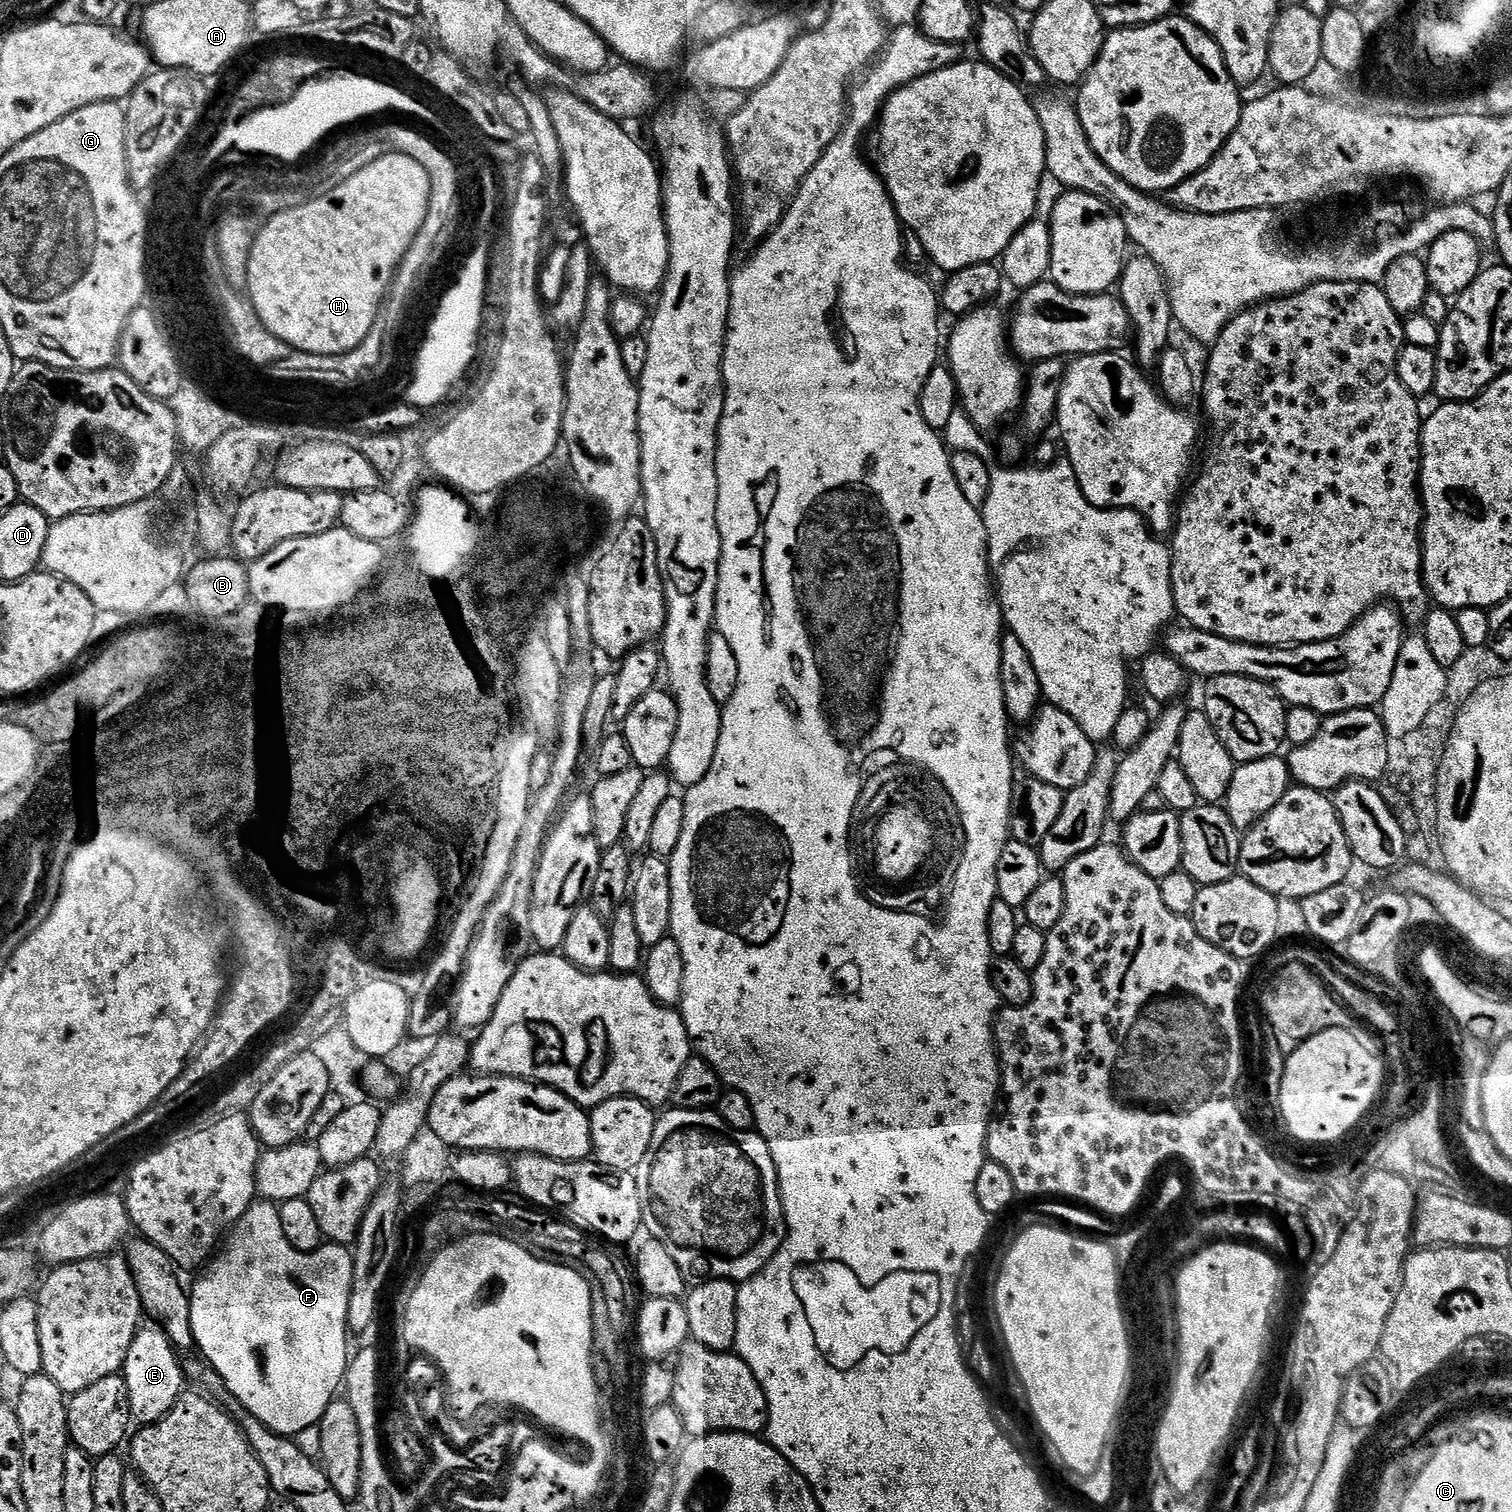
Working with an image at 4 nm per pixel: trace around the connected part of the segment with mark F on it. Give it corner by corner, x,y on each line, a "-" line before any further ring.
262,1199
253,1202
246,1210
246,1214
242,1214
240,1221
232,1225
227,1233
226,1243
219,1249
219,1252
215,1259
203,1269
204,1277
193,1288
192,1286
190,1288
190,1326
195,1347
199,1354
201,1352
205,1356
203,1359
206,1361
207,1367
217,1372
222,1378
222,1382
226,1382
230,1394
234,1394
234,1398
238,1398
238,1402
242,1402
242,1406
246,1406
246,1410
250,1410
250,1414
254,1414
254,1418
258,1418
263,1424
270,1426
270,1430
274,1430
279,1436
299,1437
300,1432
306,1430
307,1427
319,1425
322,1414
326,1414
326,1406
330,1406
330,1402
337,1399
344,1382
344,1375
348,1372
350,1359
348,1307
350,1306
350,1290
354,1278
353,1253
345,1245
331,1242
325,1243
314,1252
294,1250
294,1246
290,1246
290,1242
286,1242
286,1234
282,1234
282,1218
279,1207

